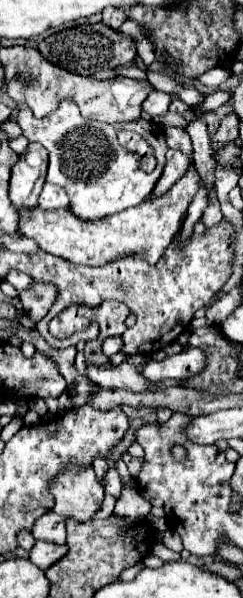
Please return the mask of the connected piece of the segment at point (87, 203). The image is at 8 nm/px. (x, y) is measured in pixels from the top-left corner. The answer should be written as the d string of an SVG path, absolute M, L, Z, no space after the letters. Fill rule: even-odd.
M72 98L60 102L58 110L54 110L44 118L34 118L26 106L18 104L18 126L22 128L22 134L30 142L38 142L48 150L50 164L48 164L46 182L62 186L70 196L72 212L84 220L98 220L104 216L112 216L120 210L144 202L152 194L166 164L168 144L162 126L146 120L122 124L126 130L138 130L138 134L154 148L158 164L156 170L148 174L140 170L136 152L130 152L118 144L116 138L118 126L88 122L86 118L82 118Z

